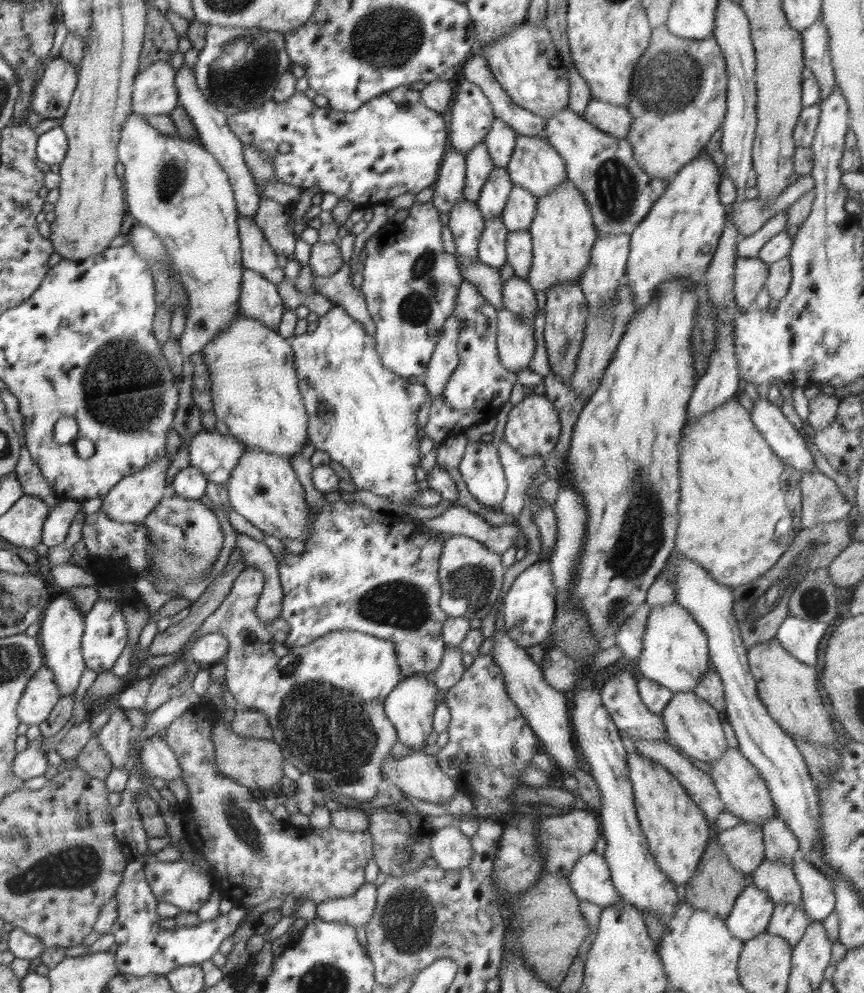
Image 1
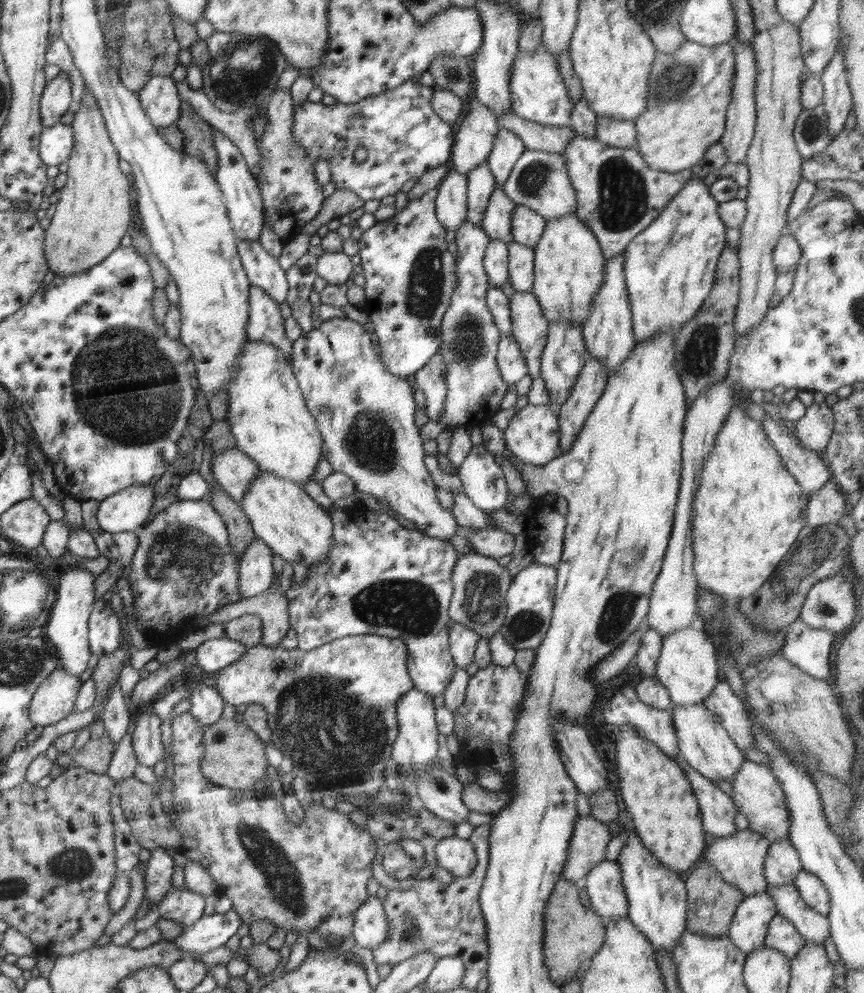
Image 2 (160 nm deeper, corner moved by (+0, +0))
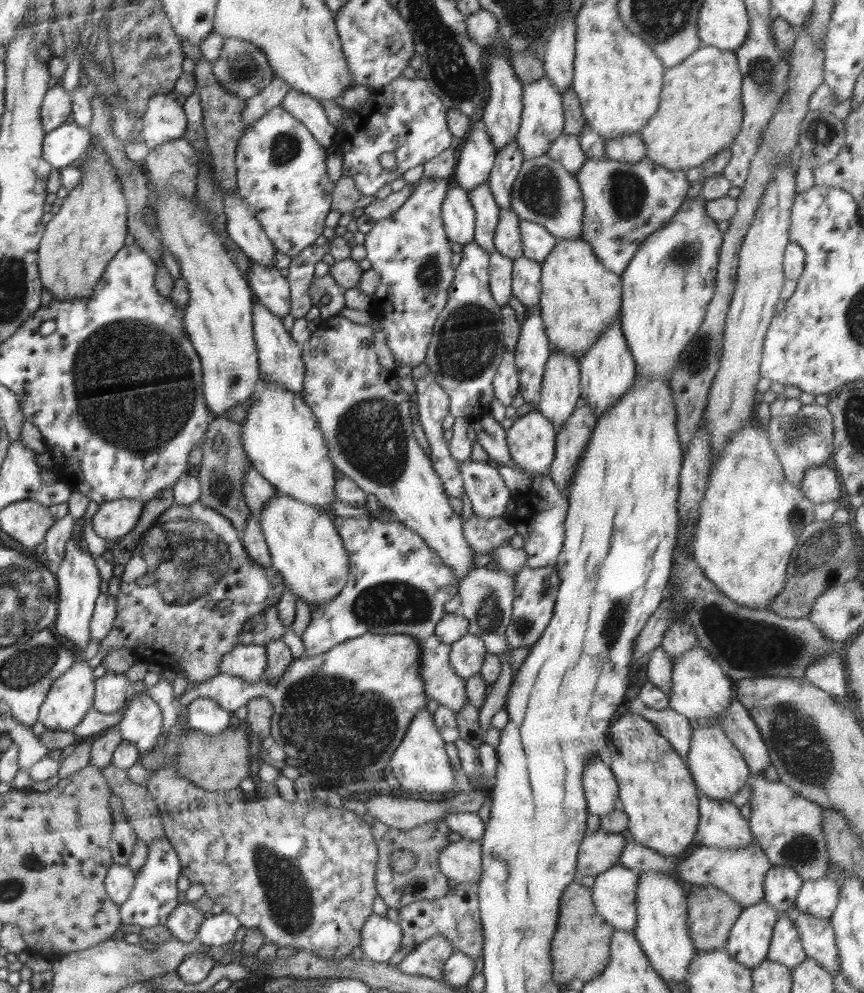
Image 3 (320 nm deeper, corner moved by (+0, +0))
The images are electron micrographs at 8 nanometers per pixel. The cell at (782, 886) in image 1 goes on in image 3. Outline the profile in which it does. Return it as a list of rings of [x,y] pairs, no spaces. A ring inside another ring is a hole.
[[[790,907],[784,915],[794,922],[806,957],[816,960],[833,977],[840,972],[838,962],[838,947],[835,934],[829,920],[822,920],[818,916],[808,915]]]

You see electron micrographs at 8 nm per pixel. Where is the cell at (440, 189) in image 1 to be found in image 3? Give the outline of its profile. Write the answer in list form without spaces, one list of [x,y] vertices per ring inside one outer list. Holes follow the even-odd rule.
[[[453,182],[441,206],[447,237],[458,244],[468,244],[475,237],[475,212],[469,192]]]

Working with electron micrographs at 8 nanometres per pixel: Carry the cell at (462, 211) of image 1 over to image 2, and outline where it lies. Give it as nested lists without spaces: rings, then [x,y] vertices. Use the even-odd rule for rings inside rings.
[[[468,220],[455,231],[455,235],[458,247],[457,285],[439,328],[441,341],[437,350],[445,364],[447,397],[444,413],[436,422],[448,426],[452,433],[456,428],[471,430],[491,423],[501,410],[503,396],[510,388],[502,380],[497,363],[502,336],[487,307],[487,288],[490,284],[483,260],[490,238],[482,227],[474,226]]]

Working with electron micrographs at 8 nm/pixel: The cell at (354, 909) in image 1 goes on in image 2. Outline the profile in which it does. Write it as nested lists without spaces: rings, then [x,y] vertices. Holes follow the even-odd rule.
[[[367,896],[352,916],[352,935],[356,949],[374,950],[388,939],[388,922],[384,918],[382,902],[377,896]]]

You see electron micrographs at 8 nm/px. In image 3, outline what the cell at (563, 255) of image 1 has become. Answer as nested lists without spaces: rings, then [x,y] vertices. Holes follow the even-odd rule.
[[[581,237],[557,241],[541,267],[542,294],[538,307],[551,350],[581,360],[617,314],[621,314],[621,275],[604,268]]]

